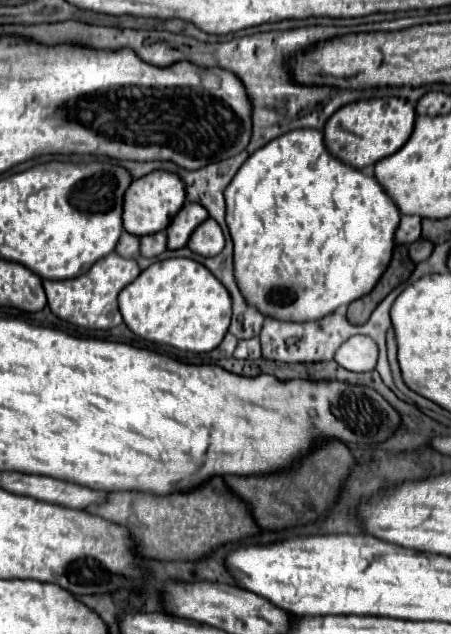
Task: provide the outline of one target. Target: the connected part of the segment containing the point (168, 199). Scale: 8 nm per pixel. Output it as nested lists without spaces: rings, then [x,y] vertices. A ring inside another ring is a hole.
[[[152,171],[146,177],[134,179],[126,189],[124,205],[122,205],[122,225],[130,235],[136,237],[158,233],[168,227],[170,219],[180,211],[184,201],[186,201],[186,189],[182,179],[170,175],[168,171]]]

